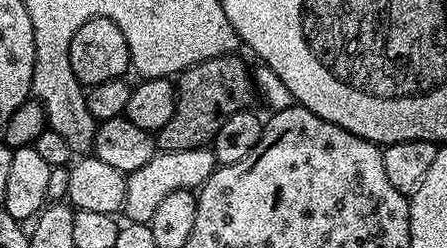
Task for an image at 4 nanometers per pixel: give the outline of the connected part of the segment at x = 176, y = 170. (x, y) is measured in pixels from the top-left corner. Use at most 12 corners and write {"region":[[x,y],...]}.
{"region":[[209,146],[158,151],[126,175],[125,218],[149,223],[168,193],[201,188]]}

